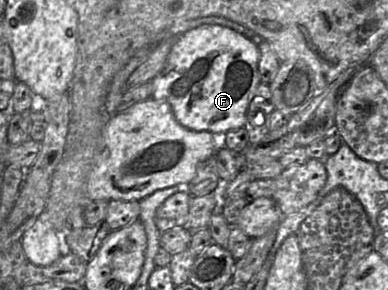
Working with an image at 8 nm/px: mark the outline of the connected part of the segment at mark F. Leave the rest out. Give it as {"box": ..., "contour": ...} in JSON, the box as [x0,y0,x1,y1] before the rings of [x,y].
{"box":[152,24,261,133],"contour":[[[202,24],[179,35],[163,70],[152,80],[152,97],[169,103],[176,120],[193,131],[226,133],[244,127],[251,96],[261,83],[259,49],[237,31]]]}

